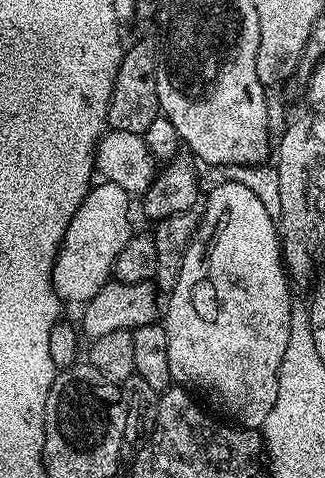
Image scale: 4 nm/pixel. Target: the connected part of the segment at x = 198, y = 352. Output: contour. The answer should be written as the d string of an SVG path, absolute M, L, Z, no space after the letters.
M219 183L207 195L207 208L197 219L194 237L183 251L179 260L179 276L175 287L165 299L165 326L169 337L169 373L172 380L184 389L204 395L219 411L228 415L228 420L234 421L244 429L262 428L265 417L269 417L269 409L273 409L273 401L277 401L277 377L281 369L281 357L285 357L285 344L289 342L289 317L291 316L291 300L293 292L287 288L289 276L283 265L283 249L279 242L279 231L276 220L267 212L265 204L259 200L259 195L251 187L243 183Z

